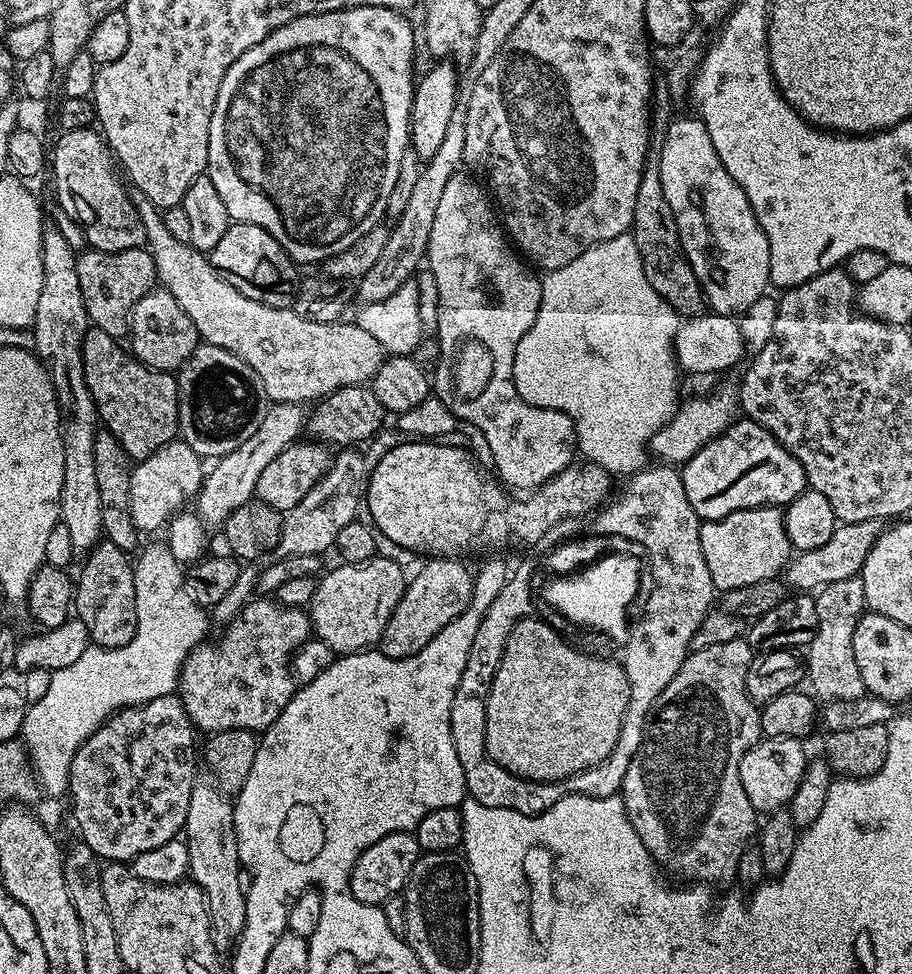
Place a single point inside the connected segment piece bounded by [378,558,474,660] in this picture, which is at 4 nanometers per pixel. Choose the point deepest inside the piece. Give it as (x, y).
(442, 589)

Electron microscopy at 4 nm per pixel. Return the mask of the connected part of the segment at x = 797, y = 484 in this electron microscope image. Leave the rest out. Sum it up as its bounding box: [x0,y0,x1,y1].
[680,418,806,521]

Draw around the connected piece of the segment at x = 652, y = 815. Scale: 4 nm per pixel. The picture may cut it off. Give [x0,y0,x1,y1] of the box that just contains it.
[622,639,762,886]

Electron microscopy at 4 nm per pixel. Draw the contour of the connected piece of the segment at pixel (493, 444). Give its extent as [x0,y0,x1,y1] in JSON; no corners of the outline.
[426,170,578,490]

